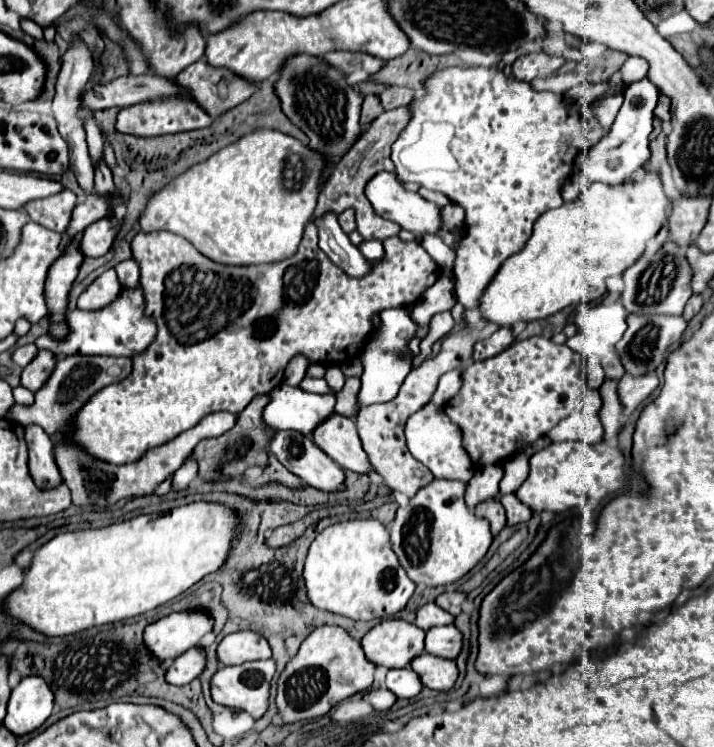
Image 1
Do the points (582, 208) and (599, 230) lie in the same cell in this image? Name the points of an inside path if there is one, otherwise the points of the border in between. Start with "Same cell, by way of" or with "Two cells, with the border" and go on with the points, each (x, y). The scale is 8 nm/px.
Same cell, by way of (602, 228)

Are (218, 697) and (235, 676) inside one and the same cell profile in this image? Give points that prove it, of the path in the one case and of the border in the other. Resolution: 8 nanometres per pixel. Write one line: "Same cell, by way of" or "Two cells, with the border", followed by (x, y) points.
Same cell, by way of (231, 689)

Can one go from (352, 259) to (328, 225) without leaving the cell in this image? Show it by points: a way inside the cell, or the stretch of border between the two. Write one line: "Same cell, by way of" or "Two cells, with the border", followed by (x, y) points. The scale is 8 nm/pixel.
Same cell, by way of (352, 256), (333, 227)

